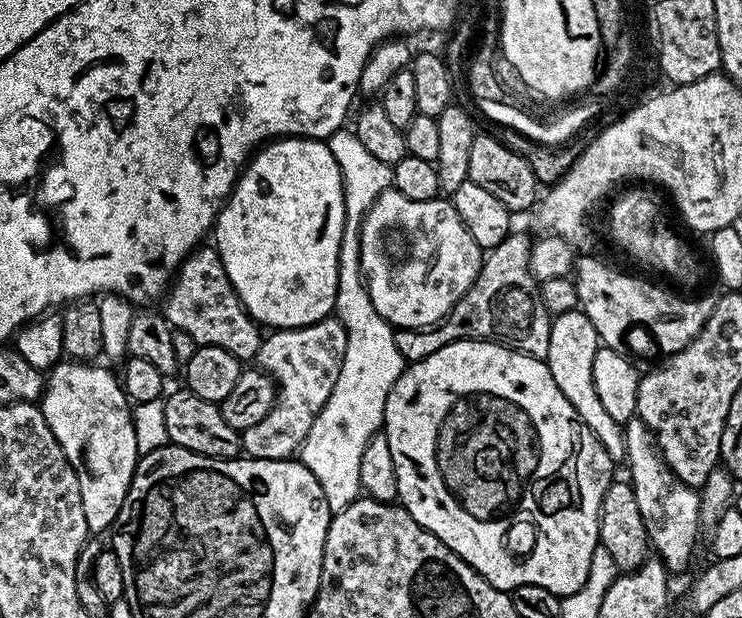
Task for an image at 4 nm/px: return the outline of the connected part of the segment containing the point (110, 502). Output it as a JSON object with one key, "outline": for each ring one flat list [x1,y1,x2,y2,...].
{"outline":[[96,362,57,364,47,373,44,394,38,404,74,474,78,474,82,510,86,510,86,526,92,534,107,533,115,525,138,459,132,408,123,383,98,365]]}

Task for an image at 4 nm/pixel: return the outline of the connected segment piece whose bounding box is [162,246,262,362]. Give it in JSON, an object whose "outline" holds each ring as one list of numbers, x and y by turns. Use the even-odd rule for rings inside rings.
{"outline":[[197,247,180,265,163,297,162,315,175,331,190,334,199,347,218,346,242,362,255,361,260,353,261,325,242,306,215,247,204,247]]}

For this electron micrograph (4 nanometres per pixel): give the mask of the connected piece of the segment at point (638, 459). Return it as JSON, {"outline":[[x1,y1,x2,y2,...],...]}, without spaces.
{"outline":[[633,418,623,425,624,450,626,453,626,465,632,471,630,483,634,490,634,498,638,498,638,511,642,513,642,522,646,522,646,534,651,551,664,563,669,573,684,572,692,564,692,555,696,552,696,543,700,540,702,529,700,527,700,494,697,489,686,486,664,464,664,459,656,451,656,443,652,441,652,435,639,418]]}

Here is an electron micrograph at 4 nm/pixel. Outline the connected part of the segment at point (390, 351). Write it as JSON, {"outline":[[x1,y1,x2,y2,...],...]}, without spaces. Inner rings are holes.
{"outline":[[341,130,333,136,329,136,327,141,330,154,340,167,342,182,344,183,344,233,340,243,340,261,338,262,338,290,336,291,335,315,342,322,346,330,346,354,338,374,338,382,334,382,334,390,322,406,318,418,314,418,314,426,310,426,310,434,304,440,304,445,300,447,298,459,300,463,305,464,318,478,322,490,326,494,328,508,335,514,341,512,346,506,350,506,361,495,360,471,362,470,362,450,383,429,384,411,386,410,386,398,398,382,398,378,404,372,406,362,402,354,398,354,398,346,394,346,394,329,392,325,374,310,374,302,370,302,368,287,364,285,364,276,360,273,360,223,364,221,364,215,374,206,378,194,385,192,387,188,392,187,392,170,386,162,378,162,374,154,366,151,366,146,358,142,355,131]]}

